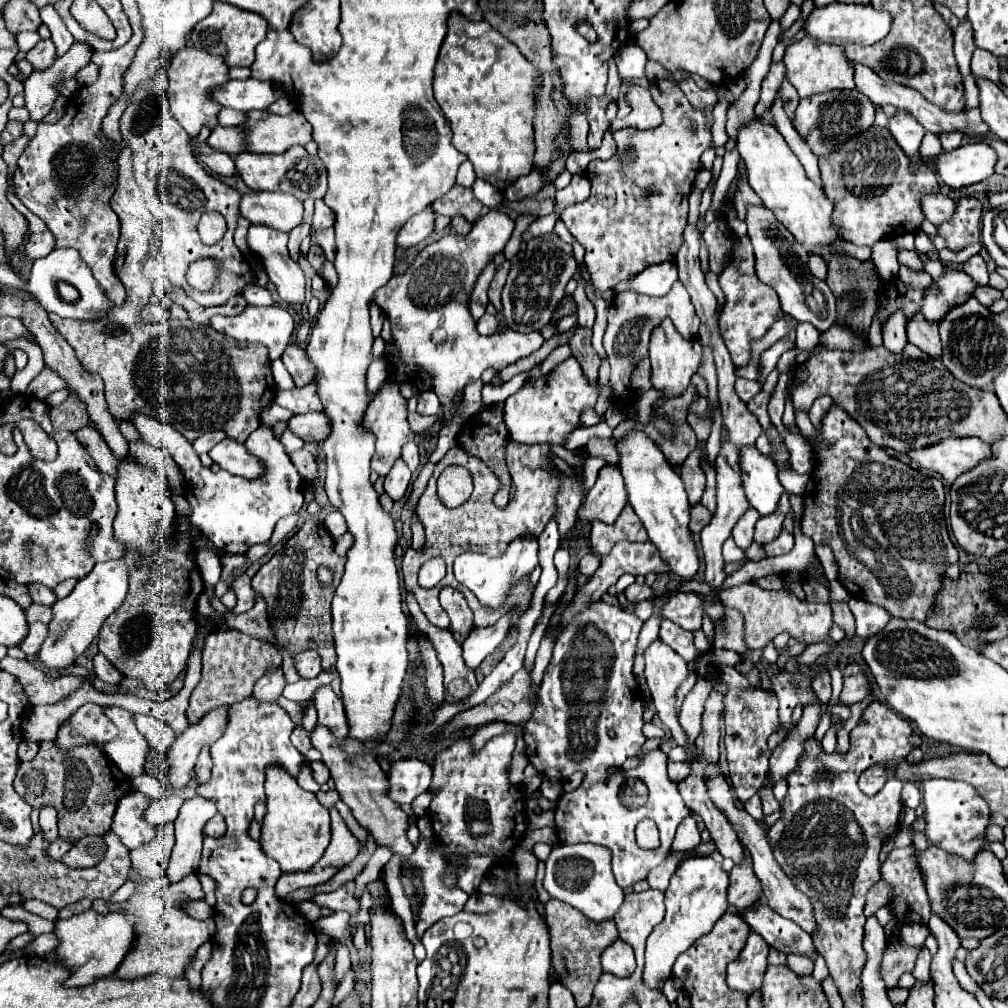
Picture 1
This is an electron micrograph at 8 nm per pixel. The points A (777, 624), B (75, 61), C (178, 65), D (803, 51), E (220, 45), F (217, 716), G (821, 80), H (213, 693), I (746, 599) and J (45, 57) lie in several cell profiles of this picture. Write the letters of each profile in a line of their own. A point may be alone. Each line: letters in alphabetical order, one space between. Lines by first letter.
A I
B
C
D G
E
F
H
J

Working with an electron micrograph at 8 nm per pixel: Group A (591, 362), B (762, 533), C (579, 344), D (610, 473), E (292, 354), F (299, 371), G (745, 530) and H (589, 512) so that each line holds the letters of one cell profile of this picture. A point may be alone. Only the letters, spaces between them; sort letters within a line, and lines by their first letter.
A C
B
D H
E F
G

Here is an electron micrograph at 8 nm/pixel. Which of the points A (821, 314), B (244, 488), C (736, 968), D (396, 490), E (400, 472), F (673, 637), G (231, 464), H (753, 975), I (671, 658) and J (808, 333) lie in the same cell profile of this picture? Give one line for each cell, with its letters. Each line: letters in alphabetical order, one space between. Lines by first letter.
A
B
C H
D E
F
G
I
J

